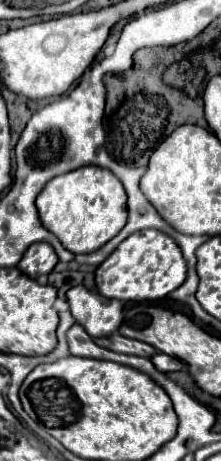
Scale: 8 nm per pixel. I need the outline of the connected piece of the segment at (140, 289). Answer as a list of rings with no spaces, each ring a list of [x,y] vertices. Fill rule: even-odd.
[[[140,230],[128,236],[96,270],[98,292],[116,300],[160,300],[186,280],[186,260],[178,244],[160,230]]]

